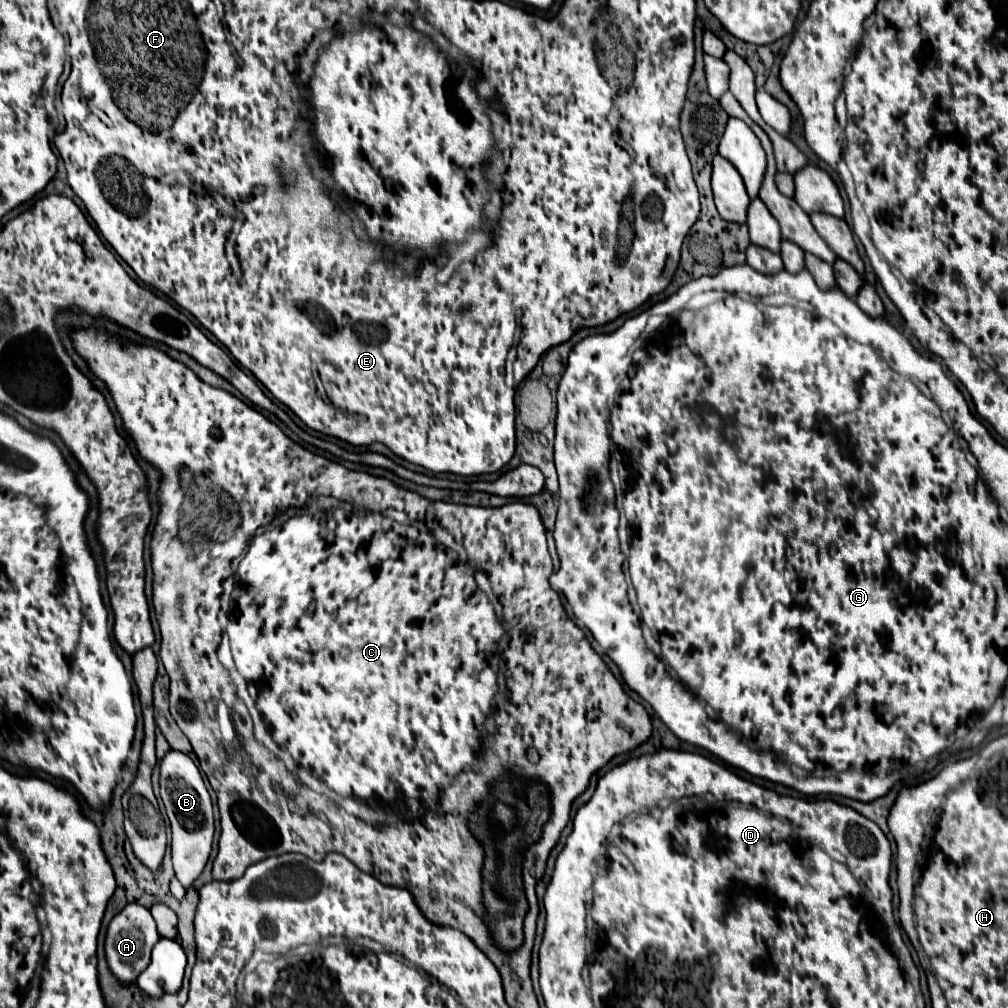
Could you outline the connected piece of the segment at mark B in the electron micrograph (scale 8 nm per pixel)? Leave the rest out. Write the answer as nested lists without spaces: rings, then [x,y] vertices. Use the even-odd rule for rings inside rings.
[[[170,750],[160,764],[160,796],[166,806],[166,814],[172,826],[172,862],[176,878],[184,888],[190,888],[194,880],[202,874],[214,838],[214,814],[212,800],[202,780],[202,774],[194,760],[184,754]]]

